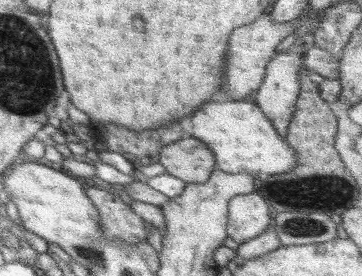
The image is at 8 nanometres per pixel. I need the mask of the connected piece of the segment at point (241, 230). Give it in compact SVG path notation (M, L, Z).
M255 189L230 200L227 232L239 245L265 232L271 222L267 203L259 194L255 194Z

